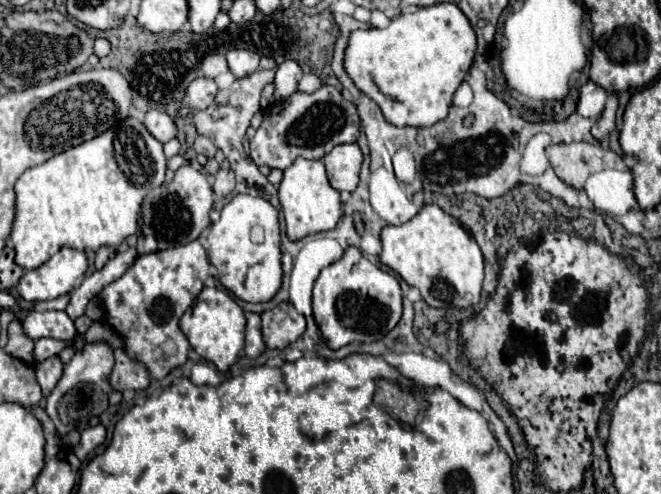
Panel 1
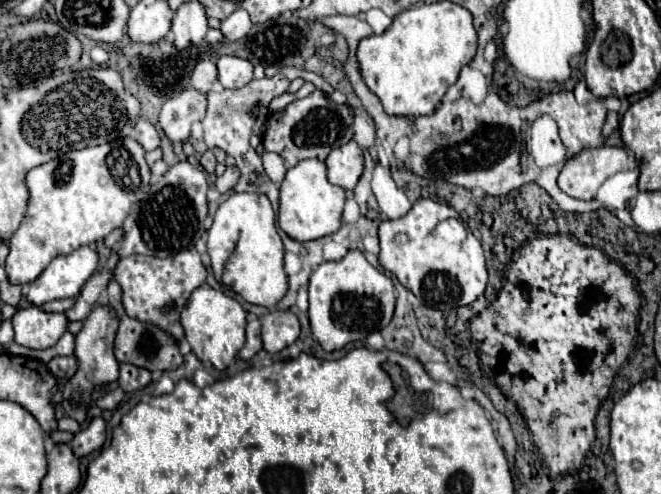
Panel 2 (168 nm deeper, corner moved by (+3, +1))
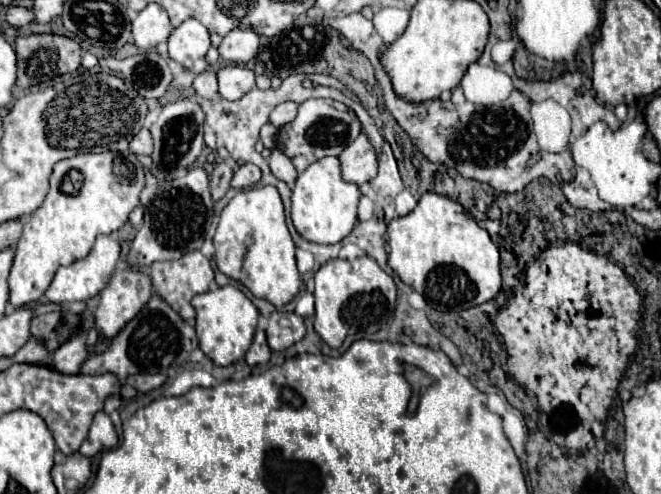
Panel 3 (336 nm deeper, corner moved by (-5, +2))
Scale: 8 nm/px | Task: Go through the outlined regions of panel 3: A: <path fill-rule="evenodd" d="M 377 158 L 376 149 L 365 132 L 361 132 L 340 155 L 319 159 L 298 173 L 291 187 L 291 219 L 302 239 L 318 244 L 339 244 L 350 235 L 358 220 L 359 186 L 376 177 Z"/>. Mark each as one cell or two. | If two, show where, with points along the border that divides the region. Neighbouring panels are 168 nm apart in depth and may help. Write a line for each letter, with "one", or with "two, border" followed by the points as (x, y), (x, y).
A: two, border (338, 156), (341, 176), (358, 186)

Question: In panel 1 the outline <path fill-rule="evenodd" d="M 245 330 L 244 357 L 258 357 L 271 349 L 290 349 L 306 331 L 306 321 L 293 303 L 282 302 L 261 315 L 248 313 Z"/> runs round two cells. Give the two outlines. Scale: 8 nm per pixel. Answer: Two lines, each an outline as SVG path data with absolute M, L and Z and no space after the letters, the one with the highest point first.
M282 302L261 314L261 330L268 351L290 349L306 331L305 316L295 309L293 303Z
M257 313L247 314L247 324L245 329L245 351L244 357L258 357L260 353L267 353L268 348L263 340L261 330L261 315Z

